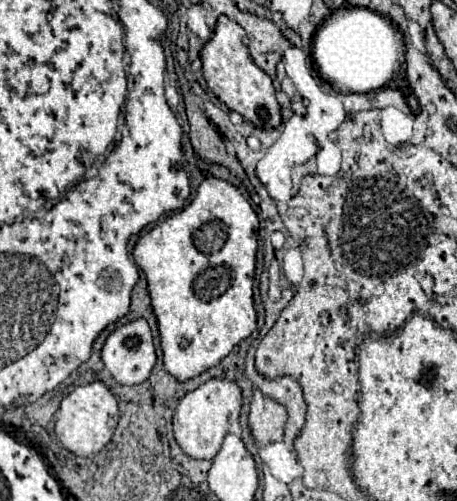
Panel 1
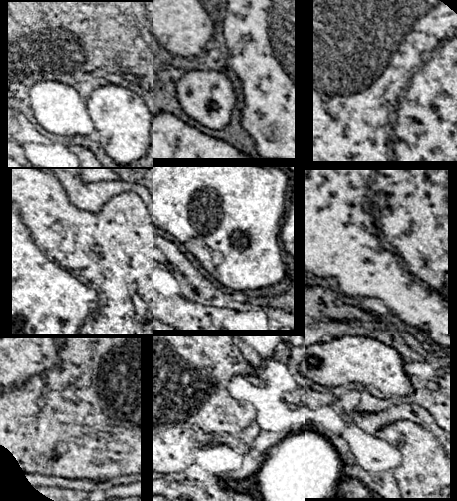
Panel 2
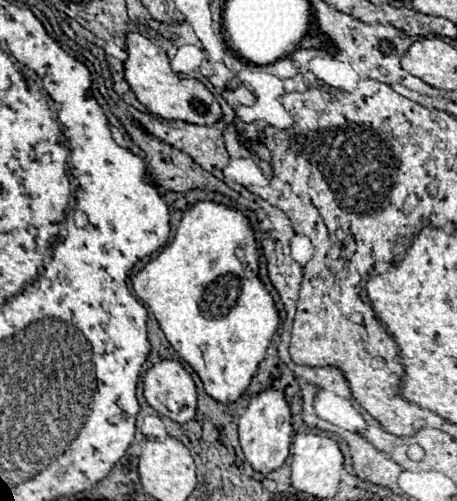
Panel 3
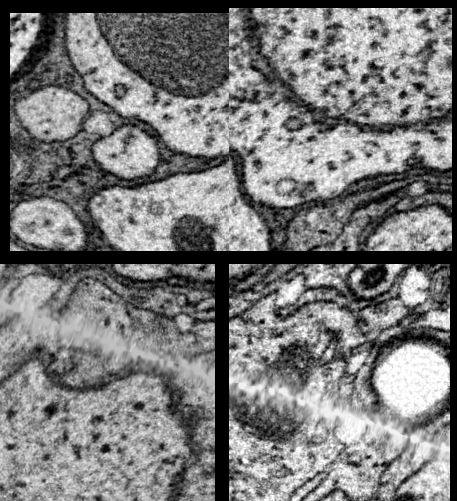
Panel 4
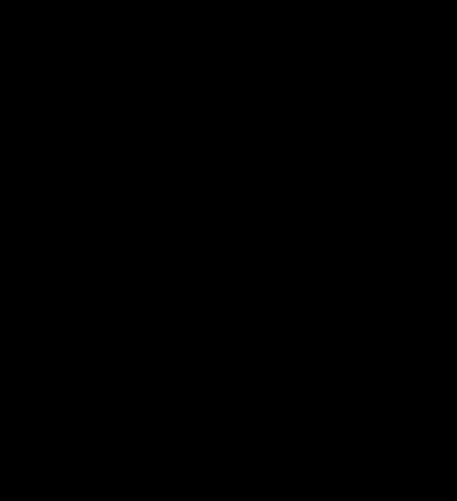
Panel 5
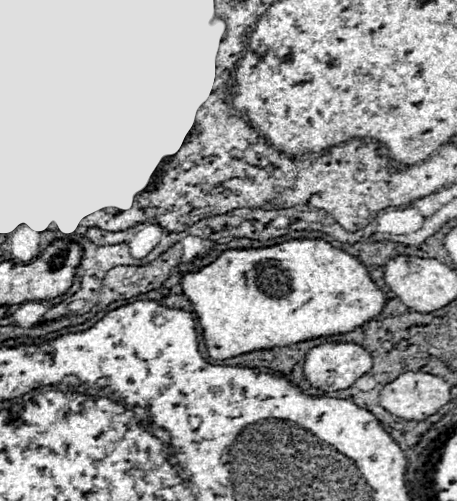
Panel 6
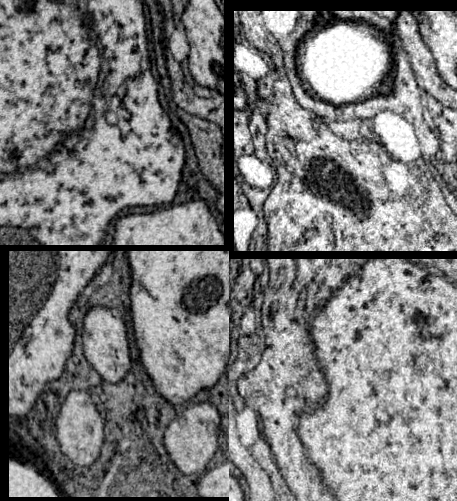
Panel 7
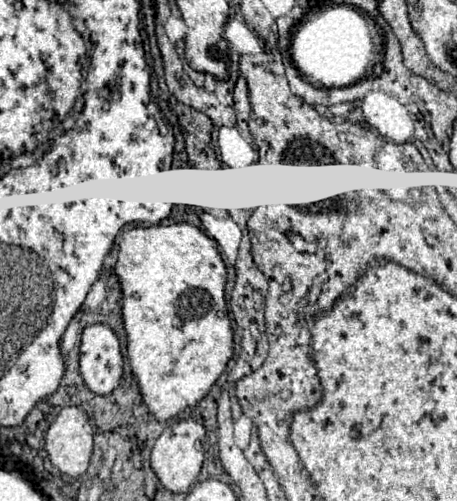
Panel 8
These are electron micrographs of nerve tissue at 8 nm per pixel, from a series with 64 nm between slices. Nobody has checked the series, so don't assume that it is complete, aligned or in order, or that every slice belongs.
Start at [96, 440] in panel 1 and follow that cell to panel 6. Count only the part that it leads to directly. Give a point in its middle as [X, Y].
[412, 395]

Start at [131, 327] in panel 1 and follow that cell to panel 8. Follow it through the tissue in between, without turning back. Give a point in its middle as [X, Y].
[100, 353]

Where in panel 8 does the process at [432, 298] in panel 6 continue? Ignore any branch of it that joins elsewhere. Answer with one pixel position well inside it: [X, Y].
[177, 457]

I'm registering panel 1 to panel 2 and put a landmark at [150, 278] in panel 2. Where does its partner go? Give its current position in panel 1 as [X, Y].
[306, 303]

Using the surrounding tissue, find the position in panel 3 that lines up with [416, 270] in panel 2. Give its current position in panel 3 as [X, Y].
[65, 143]

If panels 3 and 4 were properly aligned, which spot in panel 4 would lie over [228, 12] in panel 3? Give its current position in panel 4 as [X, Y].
[436, 350]

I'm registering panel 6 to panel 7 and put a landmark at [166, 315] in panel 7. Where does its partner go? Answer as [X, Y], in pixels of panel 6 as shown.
[300, 313]

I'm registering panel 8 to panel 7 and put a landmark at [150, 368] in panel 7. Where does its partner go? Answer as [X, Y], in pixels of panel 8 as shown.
[145, 377]

